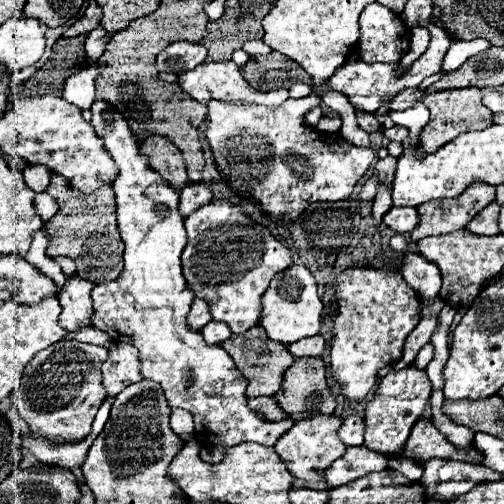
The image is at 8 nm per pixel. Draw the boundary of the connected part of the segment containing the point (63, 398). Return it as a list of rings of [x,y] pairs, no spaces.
[[[60,340],[52,344],[52,348],[38,352],[34,360],[26,364],[24,374],[20,378],[20,386],[12,390],[10,398],[36,436],[44,436],[50,442],[78,442],[88,436],[88,432],[92,430],[92,420],[98,408],[102,406],[102,402],[106,400],[102,374],[100,374],[100,366],[106,358],[108,358],[108,350],[102,346],[82,344],[76,340]]]

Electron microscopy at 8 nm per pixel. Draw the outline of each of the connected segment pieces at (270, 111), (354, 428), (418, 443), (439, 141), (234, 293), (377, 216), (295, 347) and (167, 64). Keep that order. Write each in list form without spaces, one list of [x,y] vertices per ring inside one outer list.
[[[310,94],[300,100],[288,98],[282,106],[276,106],[276,108],[234,106],[218,100],[208,102],[208,112],[206,112],[208,126],[204,136],[210,144],[220,176],[226,180],[228,188],[234,194],[254,200],[260,206],[260,212],[270,216],[270,220],[274,222],[294,222],[304,212],[304,208],[312,202],[348,200],[354,186],[368,172],[375,158],[372,148],[352,146],[338,134],[324,134],[306,126],[304,114],[318,104],[320,104],[320,98],[316,94]]]
[[[356,414],[348,416],[338,434],[346,446],[362,446],[364,444],[364,418]]]
[[[420,418],[406,444],[404,444],[404,456],[414,460],[414,462],[426,462],[432,458],[448,458],[448,460],[460,460],[460,462],[470,462],[470,464],[480,464],[484,456],[476,452],[476,448],[456,448],[450,444],[444,434],[440,434],[430,418]]]
[[[408,88],[391,100],[389,109],[403,111],[411,108],[415,102],[426,104],[430,108],[430,116],[432,116],[432,120],[422,130],[416,156],[426,156],[428,152],[436,152],[436,148],[442,148],[446,142],[454,140],[462,132],[484,130],[492,124],[492,112],[482,104],[482,90],[478,90],[478,88],[460,88],[460,90],[433,93],[420,91],[419,88]]]
[[[212,200],[186,218],[188,244],[182,252],[184,278],[196,298],[208,302],[212,318],[226,322],[234,334],[242,334],[260,322],[260,298],[274,274],[292,264],[290,250],[264,226],[250,220],[240,206]]]
[[[380,188],[378,196],[374,198],[374,204],[372,204],[372,218],[376,222],[382,222],[384,214],[392,208],[392,198],[390,198],[390,190],[386,188]]]
[[[320,334],[316,336],[310,336],[310,338],[302,338],[294,344],[288,346],[288,350],[292,352],[292,356],[314,356],[314,358],[320,358],[322,352],[324,352],[324,338]]]
[[[174,42],[166,46],[158,56],[156,56],[156,66],[160,72],[184,72],[192,70],[198,64],[206,60],[206,48],[202,44],[192,44],[192,42]]]

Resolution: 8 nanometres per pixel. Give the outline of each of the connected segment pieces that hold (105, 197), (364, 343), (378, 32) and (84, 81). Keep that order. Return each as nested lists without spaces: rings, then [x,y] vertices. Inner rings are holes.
[[[52,174],[50,186],[46,188],[50,196],[56,198],[60,210],[44,224],[48,232],[48,250],[46,254],[50,258],[54,256],[68,256],[76,262],[76,274],[88,282],[102,284],[102,282],[112,282],[120,276],[124,268],[122,252],[124,252],[124,242],[118,232],[116,224],[116,196],[114,190],[106,184],[98,188],[94,194],[86,196],[80,194],[78,190],[74,192],[70,184],[64,182],[60,174]]]
[[[348,268],[334,278],[332,286],[338,310],[330,344],[330,368],[342,386],[342,394],[352,402],[362,402],[376,386],[378,370],[402,358],[404,340],[420,322],[420,296],[404,284],[400,272],[390,268]]]
[[[378,2],[364,8],[360,16],[360,60],[364,62],[398,62],[410,44],[410,28],[398,14],[392,14]]]
[[[96,66],[82,68],[78,74],[70,76],[64,86],[62,98],[80,110],[90,110],[92,102],[96,100],[96,90],[94,90],[94,78],[96,78]]]

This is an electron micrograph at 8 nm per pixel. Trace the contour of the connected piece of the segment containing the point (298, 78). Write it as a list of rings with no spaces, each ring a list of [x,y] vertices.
[[[272,52],[268,56],[252,56],[250,62],[242,68],[244,80],[262,92],[276,88],[290,88],[296,82],[312,84],[312,78],[290,58],[280,52]]]

